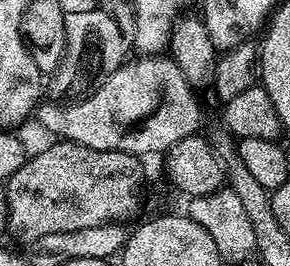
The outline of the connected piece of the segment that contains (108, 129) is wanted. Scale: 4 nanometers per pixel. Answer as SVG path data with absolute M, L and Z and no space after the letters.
M149 54L137 59L141 60L135 61L134 64L122 64L84 100L42 103L36 109L35 120L53 135L50 137L70 140L72 144L82 144L91 150L126 152L138 158L146 158L145 156L151 155L152 152L168 152L171 146L175 146L175 142L194 135L200 129L197 127L201 124L201 112L193 98L195 94L172 58Z

